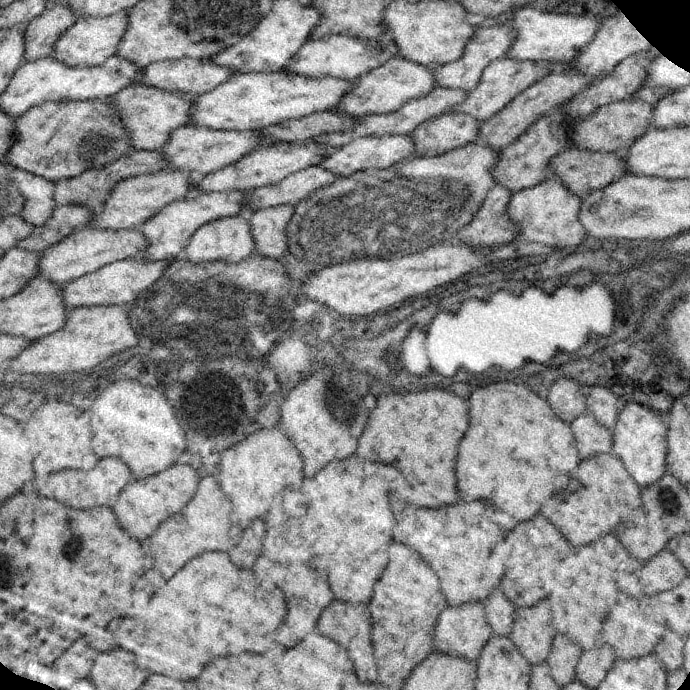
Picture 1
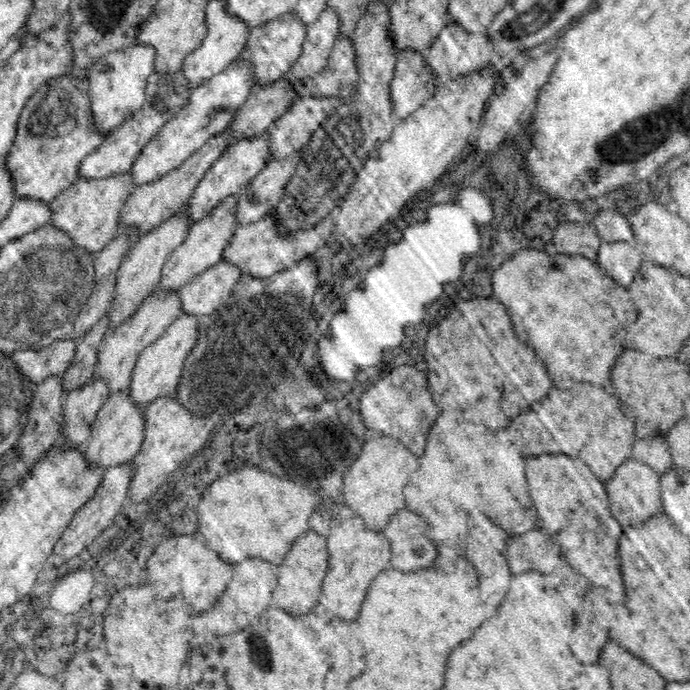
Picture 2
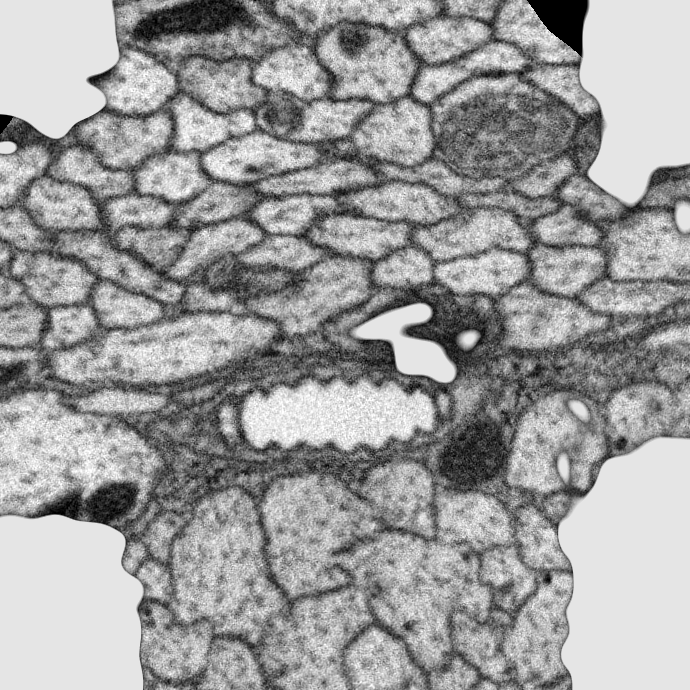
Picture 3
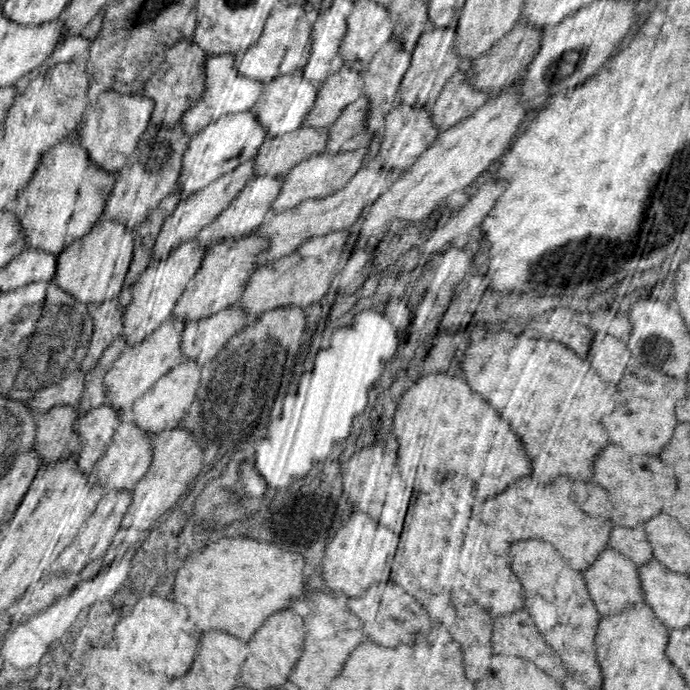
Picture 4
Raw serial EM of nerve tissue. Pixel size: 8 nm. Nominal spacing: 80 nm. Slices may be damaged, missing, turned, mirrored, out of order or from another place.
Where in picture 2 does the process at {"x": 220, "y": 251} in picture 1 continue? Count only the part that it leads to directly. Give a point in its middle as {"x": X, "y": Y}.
{"x": 207, "y": 293}

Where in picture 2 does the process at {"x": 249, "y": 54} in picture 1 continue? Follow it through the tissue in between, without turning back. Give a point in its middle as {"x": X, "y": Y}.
{"x": 117, "y": 83}

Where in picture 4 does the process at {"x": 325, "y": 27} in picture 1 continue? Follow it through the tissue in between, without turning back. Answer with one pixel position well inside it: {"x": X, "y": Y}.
{"x": 177, "y": 86}

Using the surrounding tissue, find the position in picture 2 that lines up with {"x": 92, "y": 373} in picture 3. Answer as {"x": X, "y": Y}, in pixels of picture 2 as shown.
{"x": 492, "y": 85}

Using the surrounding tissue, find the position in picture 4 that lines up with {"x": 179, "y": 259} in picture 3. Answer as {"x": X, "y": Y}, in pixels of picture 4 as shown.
{"x": 330, "y": 163}

